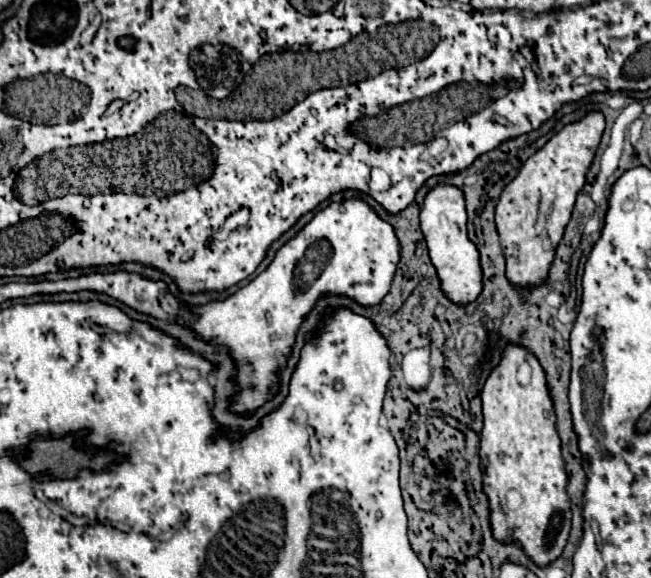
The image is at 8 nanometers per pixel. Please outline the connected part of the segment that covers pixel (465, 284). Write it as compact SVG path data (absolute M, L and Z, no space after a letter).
M435 186L421 208L421 230L429 248L431 264L437 270L443 294L457 306L467 306L477 300L483 290L479 250L467 238L467 212L463 192L455 186Z

